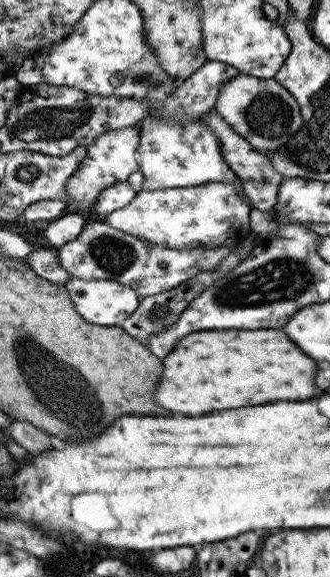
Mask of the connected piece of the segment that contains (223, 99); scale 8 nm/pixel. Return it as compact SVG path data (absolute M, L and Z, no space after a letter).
M241 72L219 91L214 109L236 133L240 133L264 154L285 146L302 127L300 104L274 78L261 79Z

